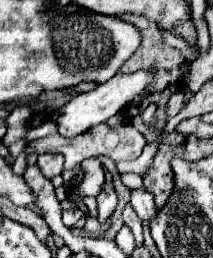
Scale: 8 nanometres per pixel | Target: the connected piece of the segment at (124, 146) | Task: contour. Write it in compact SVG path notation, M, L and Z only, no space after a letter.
M97 125L93 127L91 131L79 135L79 137L73 137L73 139L65 139L61 135L51 135L51 137L45 137L45 139L35 139L27 145L25 149L25 155L43 155L43 153L63 153L64 156L64 169L76 169L80 167L81 161L87 159L87 157L101 157L101 155L107 155L111 157L115 163L117 161L135 161L139 155L141 155L141 149L143 145L147 143L145 135L141 135L133 125L125 125L125 127L119 127L119 129L109 129L107 125Z

